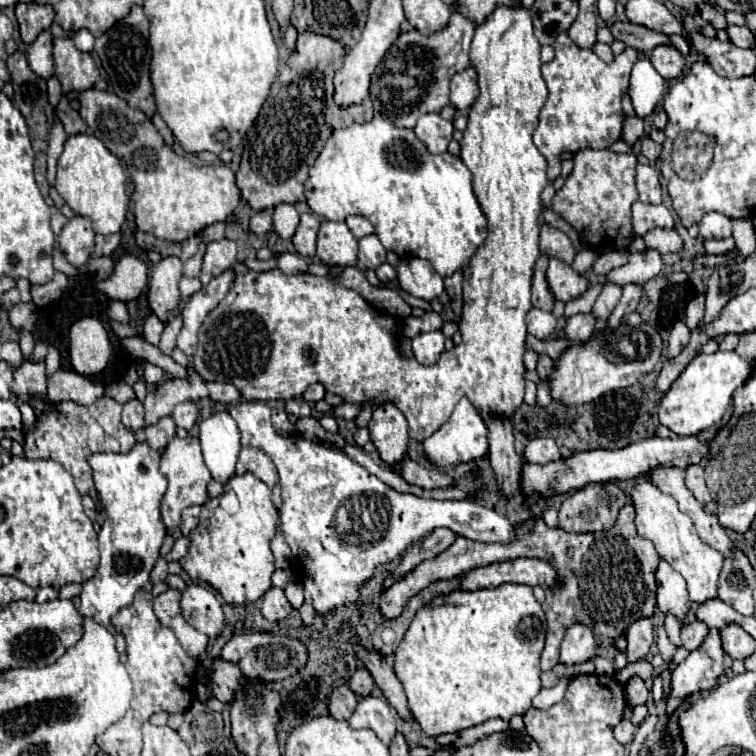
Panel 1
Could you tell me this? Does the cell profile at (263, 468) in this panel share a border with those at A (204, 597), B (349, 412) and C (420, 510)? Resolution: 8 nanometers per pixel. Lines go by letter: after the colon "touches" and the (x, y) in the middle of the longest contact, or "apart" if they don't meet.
A: apart
B: apart
C: touches (268, 456)

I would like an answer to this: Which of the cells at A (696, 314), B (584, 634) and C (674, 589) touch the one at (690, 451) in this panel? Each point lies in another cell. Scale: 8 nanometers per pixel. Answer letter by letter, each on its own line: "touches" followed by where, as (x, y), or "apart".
A: apart
B: apart
C: apart

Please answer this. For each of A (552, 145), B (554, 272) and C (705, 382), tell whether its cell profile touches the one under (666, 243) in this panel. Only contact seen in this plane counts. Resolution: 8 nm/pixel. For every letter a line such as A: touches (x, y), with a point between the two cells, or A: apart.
A: apart
B: apart
C: apart

